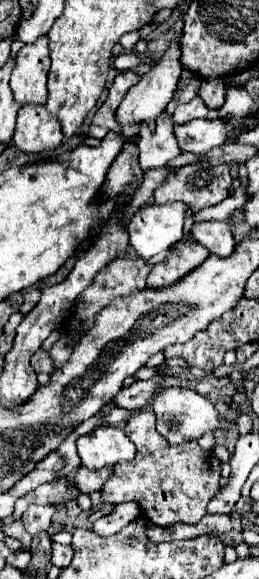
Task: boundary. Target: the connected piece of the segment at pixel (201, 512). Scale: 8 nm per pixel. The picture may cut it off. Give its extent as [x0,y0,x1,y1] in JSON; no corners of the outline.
[102,409,220,527]

